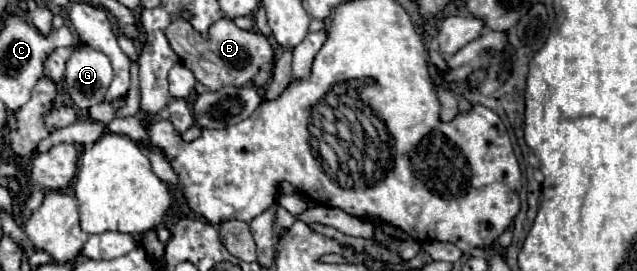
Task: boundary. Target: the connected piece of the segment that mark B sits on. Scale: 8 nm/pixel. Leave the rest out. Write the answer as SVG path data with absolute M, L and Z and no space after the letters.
M175 18L167 26L167 40L175 54L181 58L181 64L189 68L195 78L207 86L207 90L215 92L225 84L231 86L245 86L253 80L253 76L259 72L259 68L273 60L273 46L271 42L255 30L243 30L237 28L233 20L221 18L211 24L207 36L201 36L187 18Z

